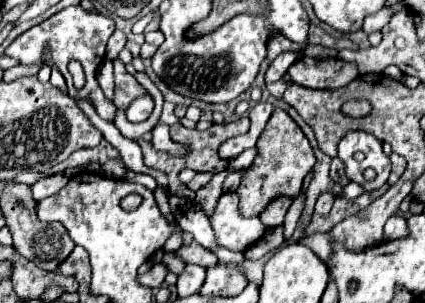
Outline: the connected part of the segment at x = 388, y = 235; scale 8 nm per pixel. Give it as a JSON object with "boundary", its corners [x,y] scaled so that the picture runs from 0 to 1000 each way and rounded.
{"boundary":[[[925,710],[911,736],[906,736],[906,795],[915,789],[944,789],[958,776],[958,736],[953,716],[944,710]]]}

